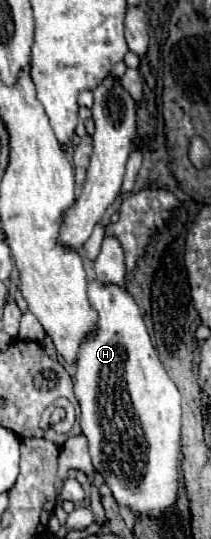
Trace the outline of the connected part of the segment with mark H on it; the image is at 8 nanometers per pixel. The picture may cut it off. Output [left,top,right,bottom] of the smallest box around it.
[74,280,182,518]

